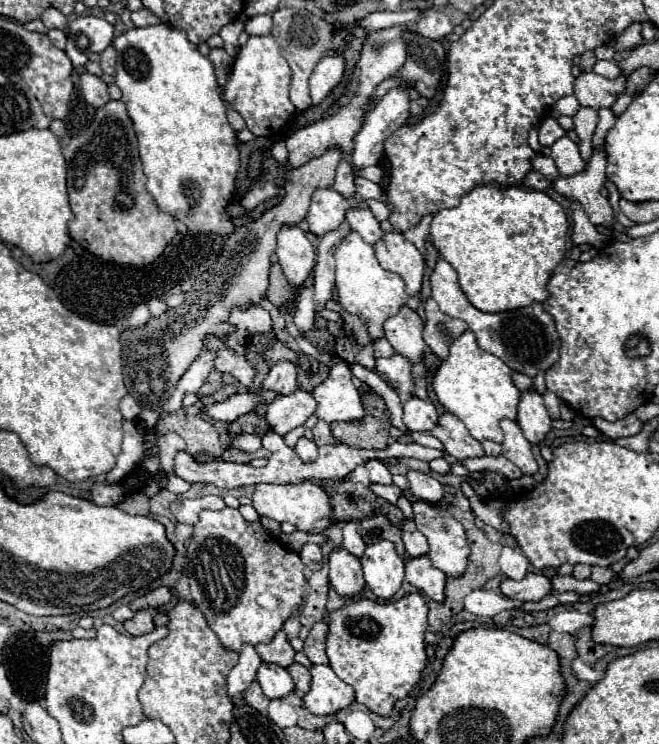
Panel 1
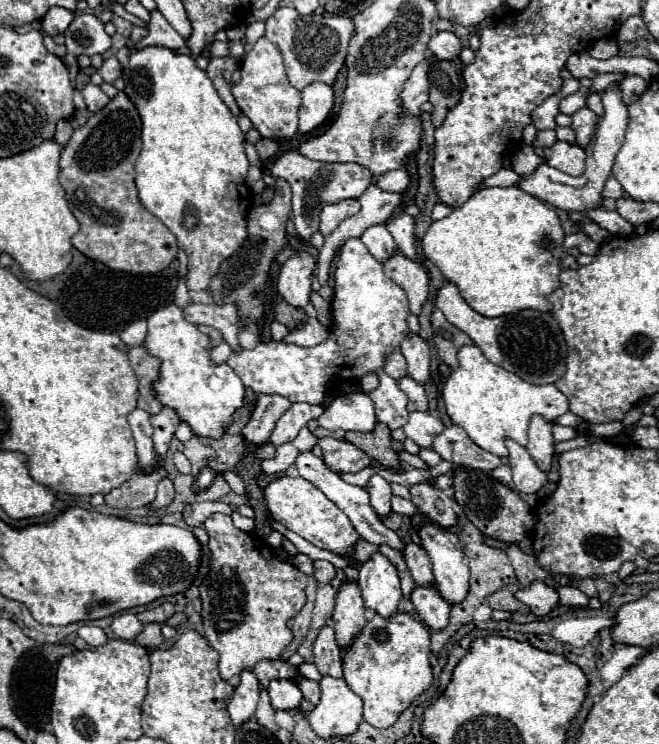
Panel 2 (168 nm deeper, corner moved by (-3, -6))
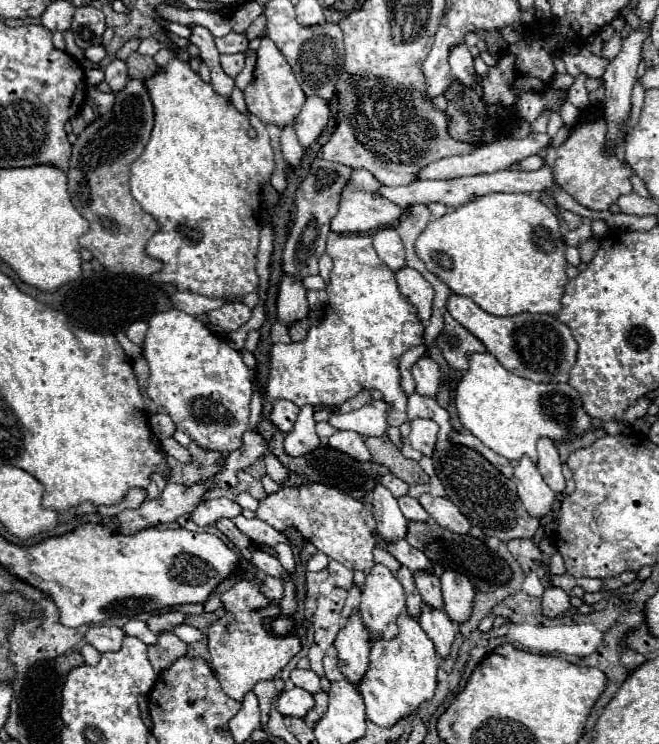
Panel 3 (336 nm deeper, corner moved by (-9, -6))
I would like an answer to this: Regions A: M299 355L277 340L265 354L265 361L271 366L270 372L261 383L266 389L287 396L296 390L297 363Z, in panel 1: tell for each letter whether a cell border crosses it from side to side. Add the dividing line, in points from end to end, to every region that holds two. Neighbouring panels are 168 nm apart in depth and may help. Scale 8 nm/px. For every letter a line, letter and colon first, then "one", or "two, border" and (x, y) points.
A: two, border (296, 364), (288, 358), (280, 358), (271, 366)

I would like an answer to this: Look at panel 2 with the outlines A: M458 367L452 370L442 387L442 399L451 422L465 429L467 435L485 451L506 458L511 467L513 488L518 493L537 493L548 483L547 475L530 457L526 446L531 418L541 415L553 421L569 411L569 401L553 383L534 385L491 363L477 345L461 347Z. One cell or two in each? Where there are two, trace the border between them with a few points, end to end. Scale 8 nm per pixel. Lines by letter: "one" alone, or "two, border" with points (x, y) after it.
A: two, border (525, 447), (508, 438), (504, 442), (507, 458)

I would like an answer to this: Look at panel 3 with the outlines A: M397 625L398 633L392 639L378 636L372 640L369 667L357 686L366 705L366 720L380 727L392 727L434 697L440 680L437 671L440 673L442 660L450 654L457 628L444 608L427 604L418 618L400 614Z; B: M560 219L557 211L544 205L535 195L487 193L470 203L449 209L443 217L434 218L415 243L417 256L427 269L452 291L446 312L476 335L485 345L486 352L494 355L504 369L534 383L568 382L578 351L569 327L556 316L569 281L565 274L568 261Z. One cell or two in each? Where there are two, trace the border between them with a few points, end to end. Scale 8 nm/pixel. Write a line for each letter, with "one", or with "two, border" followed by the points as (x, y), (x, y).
A: two, border (418, 618), (417, 621), (420, 627), (432, 642), (436, 653), (442, 659)
B: two, border (452, 292), (468, 296), (484, 310), (494, 315), (507, 316), (524, 311), (555, 314)

